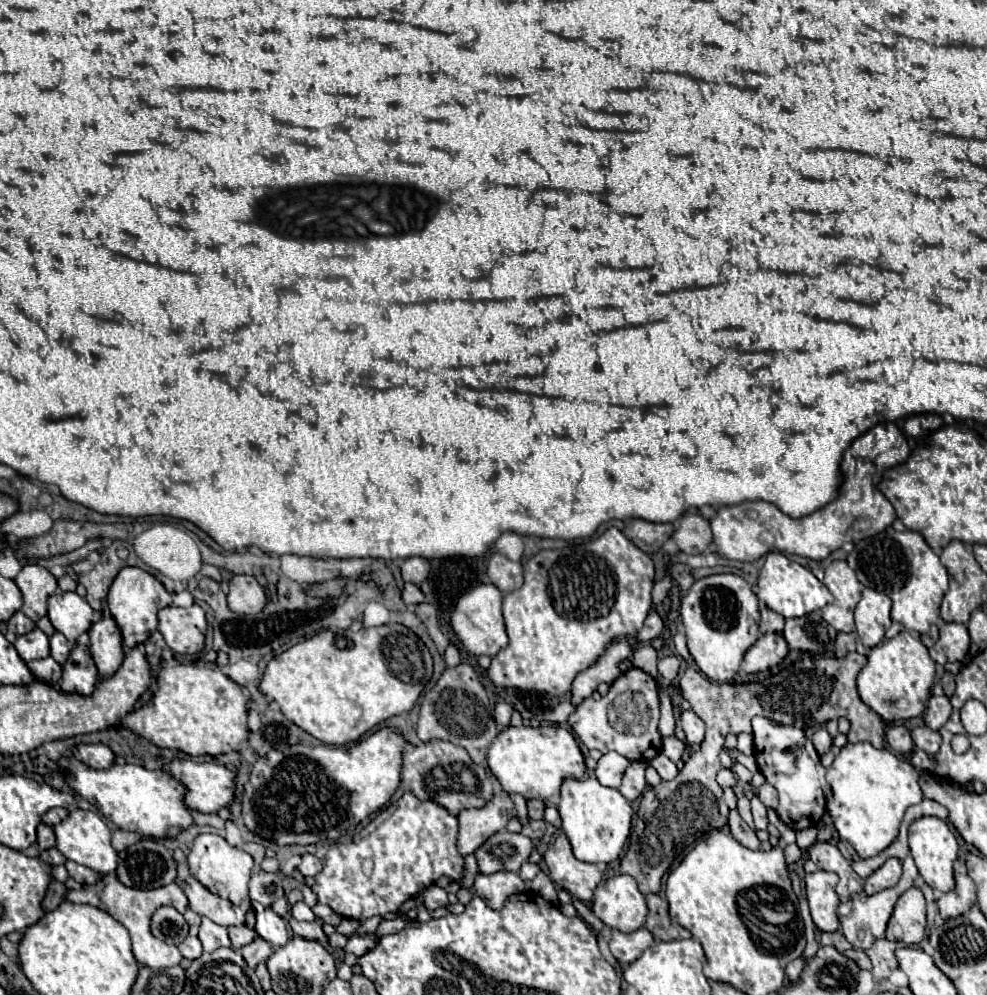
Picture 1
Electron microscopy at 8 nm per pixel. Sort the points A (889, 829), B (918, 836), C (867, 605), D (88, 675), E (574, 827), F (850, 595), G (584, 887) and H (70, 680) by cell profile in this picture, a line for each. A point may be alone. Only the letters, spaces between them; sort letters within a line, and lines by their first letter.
A
B
C
D H
E
F
G

